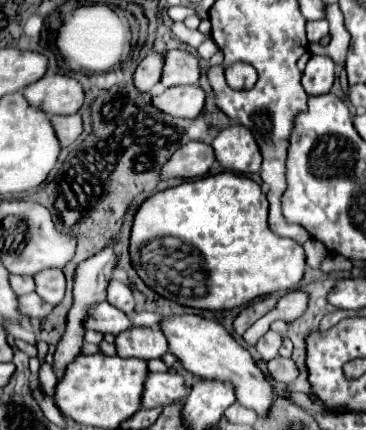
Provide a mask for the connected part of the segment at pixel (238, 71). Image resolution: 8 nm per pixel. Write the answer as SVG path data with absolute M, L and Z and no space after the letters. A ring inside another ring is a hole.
M237 62L225 70L227 84L235 90L251 89L257 79L256 69L250 64Z

